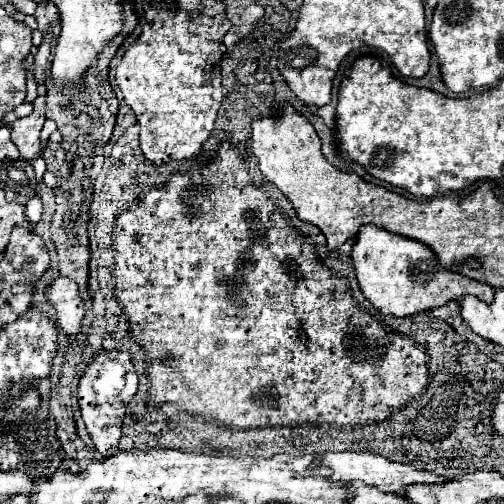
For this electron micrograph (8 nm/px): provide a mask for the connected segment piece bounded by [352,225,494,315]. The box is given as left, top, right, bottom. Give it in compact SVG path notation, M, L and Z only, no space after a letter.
M364 225L356 237L352 257L362 293L372 305L376 305L378 311L384 313L412 315L430 311L464 295L474 295L484 303L494 301L494 289L490 285L444 269L436 255L432 255L428 245L416 239L394 235L390 231L384 231L382 227Z

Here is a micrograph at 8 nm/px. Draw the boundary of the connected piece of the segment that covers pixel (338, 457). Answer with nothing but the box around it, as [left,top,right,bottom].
[316,451,446,493]

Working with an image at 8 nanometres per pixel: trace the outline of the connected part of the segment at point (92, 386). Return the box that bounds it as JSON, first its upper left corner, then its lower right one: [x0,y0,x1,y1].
[78,349,140,459]

